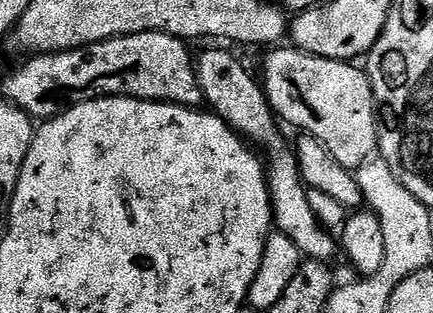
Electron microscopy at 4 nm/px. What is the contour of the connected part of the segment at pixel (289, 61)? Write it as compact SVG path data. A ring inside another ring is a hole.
M282 48L269 51L271 54L267 56L266 63L262 66L262 74L260 73L266 98L270 101L274 113L287 127L299 126L309 137L324 143L328 152L332 152L334 159L344 164L346 170L351 172L361 170L377 155L374 153L377 150L379 153L380 150L380 111L374 101L374 89L370 83L369 73L365 69L357 70L357 65L317 58L297 48L278 49Z

